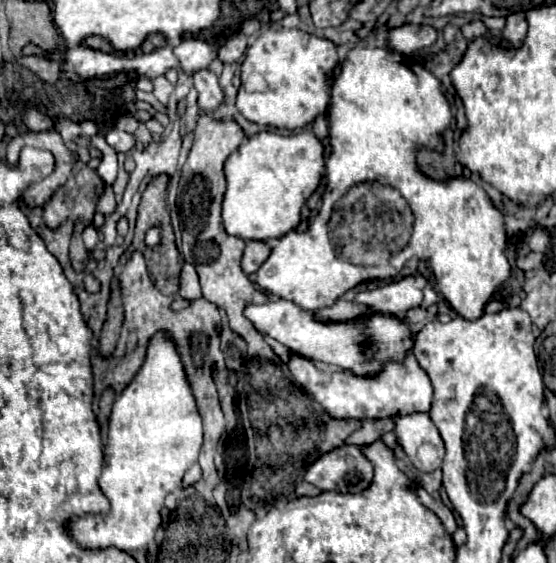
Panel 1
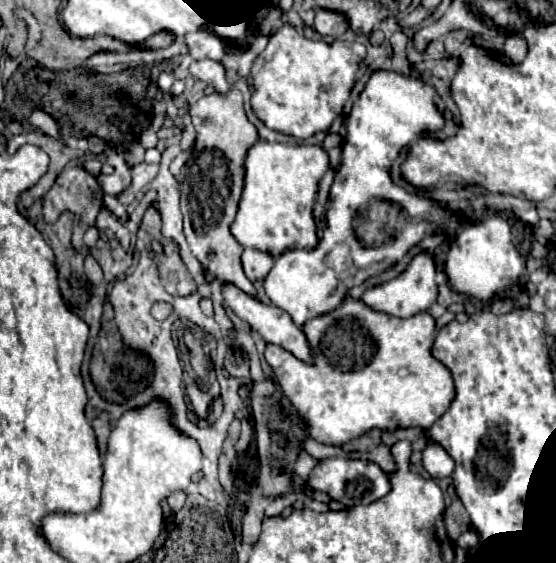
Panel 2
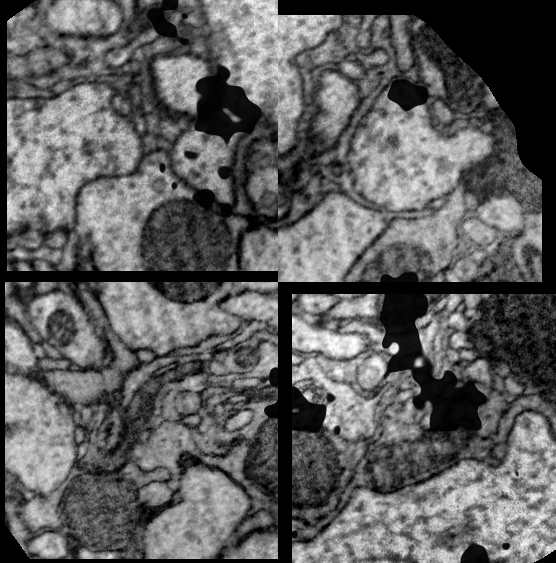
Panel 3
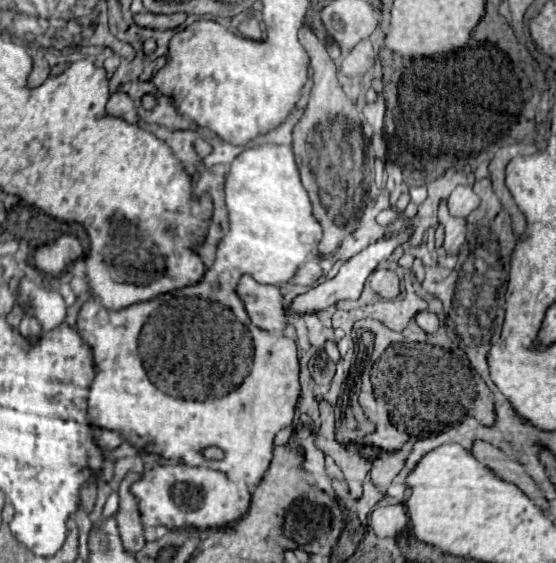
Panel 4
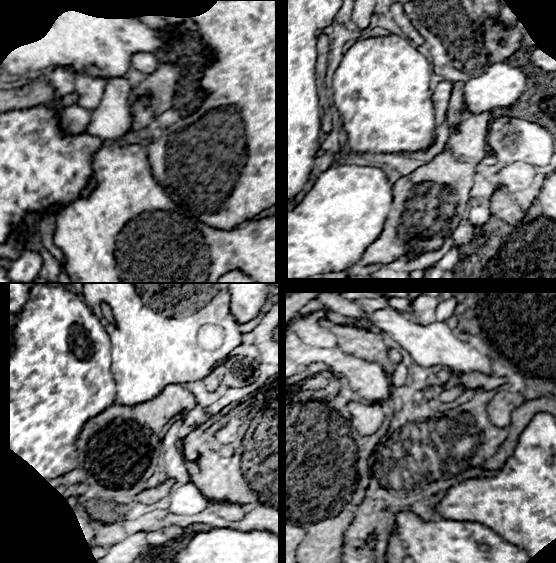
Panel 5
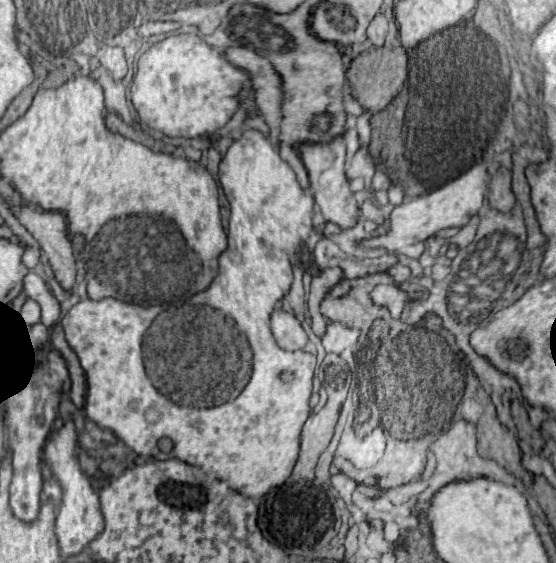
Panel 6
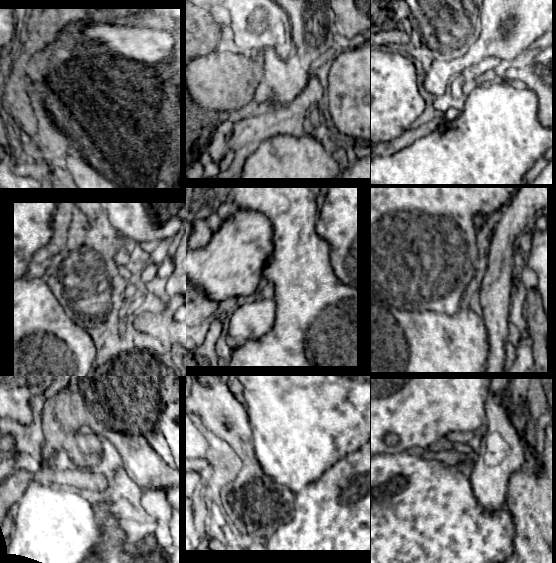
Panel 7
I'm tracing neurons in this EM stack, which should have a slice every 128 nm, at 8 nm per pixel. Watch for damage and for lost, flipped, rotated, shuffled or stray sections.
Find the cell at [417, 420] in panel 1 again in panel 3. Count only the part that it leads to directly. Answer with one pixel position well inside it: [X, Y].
[30, 238]

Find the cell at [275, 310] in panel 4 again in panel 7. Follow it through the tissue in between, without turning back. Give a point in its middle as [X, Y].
[253, 320]

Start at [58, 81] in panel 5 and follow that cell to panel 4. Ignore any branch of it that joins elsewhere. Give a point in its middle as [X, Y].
[32, 436]

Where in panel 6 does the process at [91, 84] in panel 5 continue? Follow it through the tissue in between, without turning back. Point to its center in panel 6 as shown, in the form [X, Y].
[29, 309]

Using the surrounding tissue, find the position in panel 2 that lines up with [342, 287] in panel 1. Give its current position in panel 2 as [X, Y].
[344, 292]

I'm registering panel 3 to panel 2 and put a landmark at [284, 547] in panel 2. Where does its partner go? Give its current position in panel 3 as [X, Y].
[62, 427]

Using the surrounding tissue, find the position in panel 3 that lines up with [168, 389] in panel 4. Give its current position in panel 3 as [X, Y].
[132, 243]

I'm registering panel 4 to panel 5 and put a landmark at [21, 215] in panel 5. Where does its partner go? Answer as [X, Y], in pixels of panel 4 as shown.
[62, 445]

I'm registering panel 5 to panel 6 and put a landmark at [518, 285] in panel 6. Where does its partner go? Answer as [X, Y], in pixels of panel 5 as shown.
[444, 489]

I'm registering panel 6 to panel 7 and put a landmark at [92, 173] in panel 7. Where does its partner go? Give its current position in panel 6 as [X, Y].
[471, 165]

